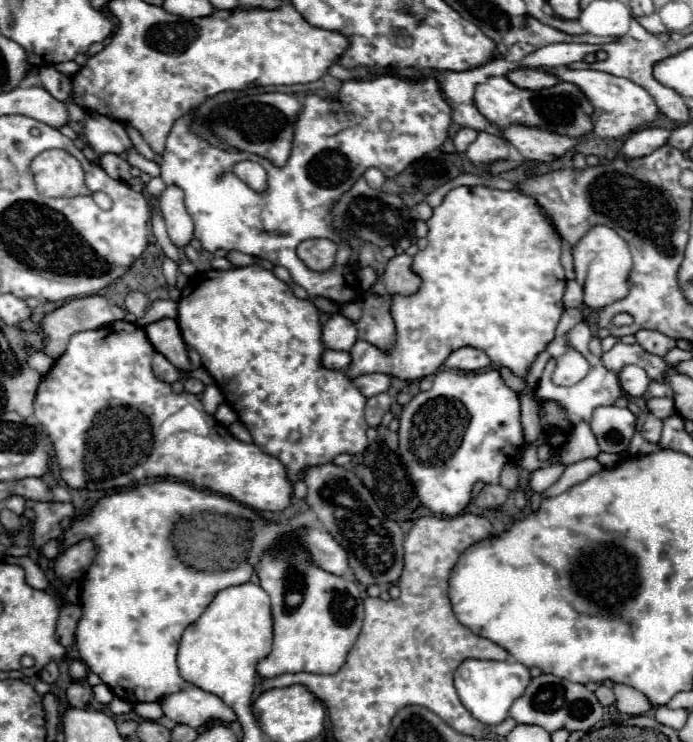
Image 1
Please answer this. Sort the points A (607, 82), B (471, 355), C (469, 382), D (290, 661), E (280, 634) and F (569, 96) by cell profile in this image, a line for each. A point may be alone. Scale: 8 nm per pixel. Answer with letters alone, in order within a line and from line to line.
A
B
C
D E
F

